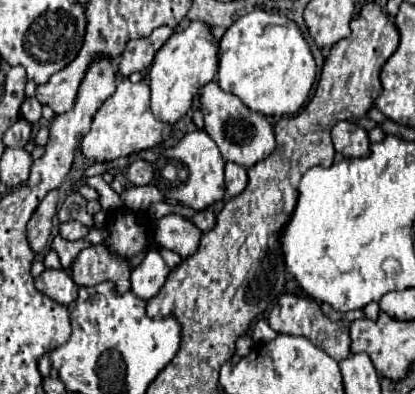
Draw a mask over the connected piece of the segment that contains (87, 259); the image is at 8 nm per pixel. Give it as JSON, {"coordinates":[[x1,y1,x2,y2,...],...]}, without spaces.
{"coordinates":[[92,245,72,263,72,279,78,287,92,287,110,281,120,295,130,289,130,267,126,259,116,257,106,245]]}

